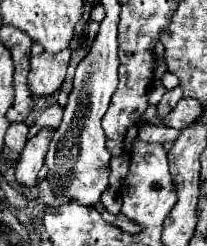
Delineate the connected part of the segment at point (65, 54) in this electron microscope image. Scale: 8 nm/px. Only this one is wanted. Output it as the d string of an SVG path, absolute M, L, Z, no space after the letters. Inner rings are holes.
M65 48L57 54L39 54L31 58L29 88L35 96L51 96L57 92L65 80L67 66L71 60L71 50Z

